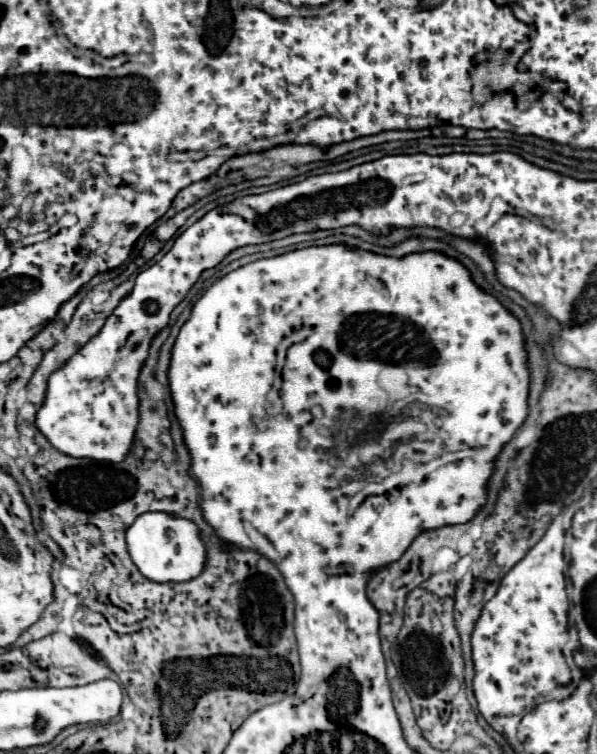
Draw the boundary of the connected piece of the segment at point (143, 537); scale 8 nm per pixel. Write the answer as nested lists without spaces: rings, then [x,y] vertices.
[[[143,513],[127,529],[127,547],[133,563],[139,571],[157,583],[177,583],[189,581],[203,573],[207,565],[207,545],[201,537],[199,527],[185,517],[175,517],[171,513]]]

